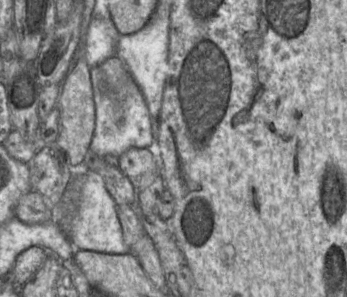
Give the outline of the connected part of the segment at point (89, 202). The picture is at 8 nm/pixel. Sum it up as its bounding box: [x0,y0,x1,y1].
[68,171,130,254]

